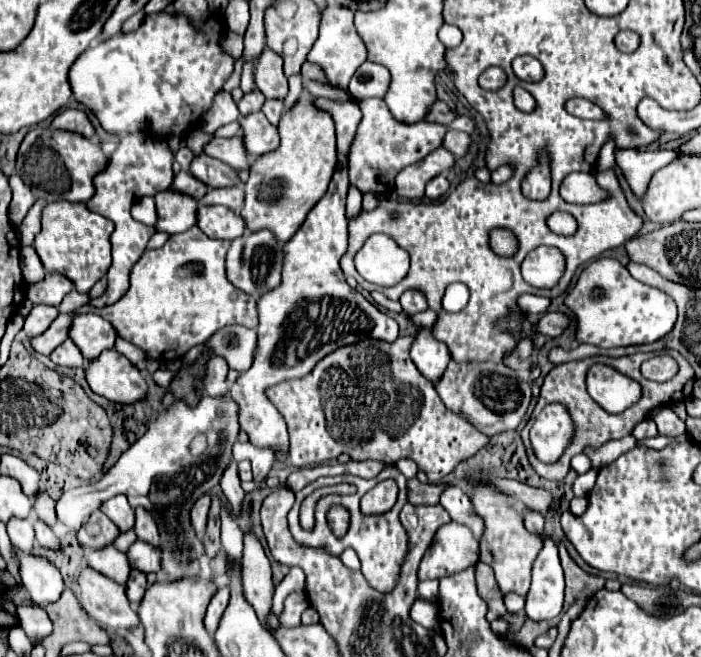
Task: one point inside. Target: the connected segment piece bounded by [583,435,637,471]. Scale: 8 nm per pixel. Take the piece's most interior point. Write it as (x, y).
(605, 455)

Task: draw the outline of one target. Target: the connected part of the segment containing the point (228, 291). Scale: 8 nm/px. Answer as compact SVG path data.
M196 227L188 229L186 233L172 235L164 243L164 247L146 251L138 259L138 263L132 267L132 273L130 273L132 275L130 289L124 293L124 297L120 301L116 301L114 305L108 305L104 309L94 309L90 305L84 305L84 307L76 309L76 313L94 311L94 313L102 315L106 321L110 321L114 325L114 329L126 341L144 349L150 359L156 359L156 361L172 361L174 357L182 359L188 349L204 343L216 329L220 329L224 325L234 325L234 323L240 323L246 327L258 325L256 299L252 295L236 289L226 279L224 259L226 259L228 249L230 249L230 241L210 239Z

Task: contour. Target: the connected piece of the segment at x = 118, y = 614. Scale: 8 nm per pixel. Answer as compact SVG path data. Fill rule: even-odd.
M92 569L82 571L78 585L84 611L102 627L132 631L140 625L140 619L124 593L124 585L118 585Z

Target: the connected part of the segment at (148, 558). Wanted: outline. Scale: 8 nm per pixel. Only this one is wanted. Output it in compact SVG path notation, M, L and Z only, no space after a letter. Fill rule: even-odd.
M136 541L130 549L128 549L128 561L132 569L138 569L142 573L152 573L152 571L160 571L160 549L146 545L144 541Z

